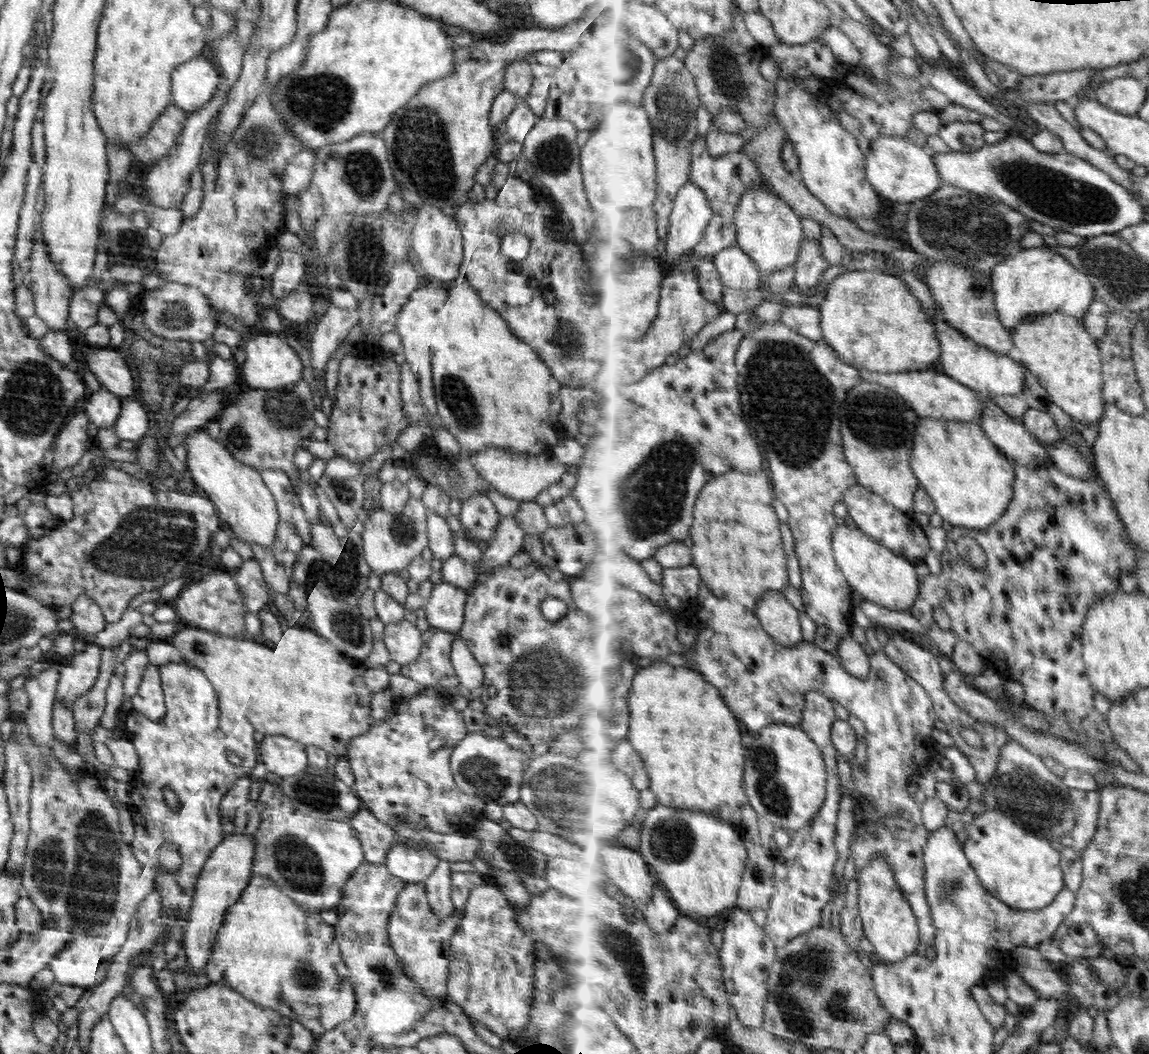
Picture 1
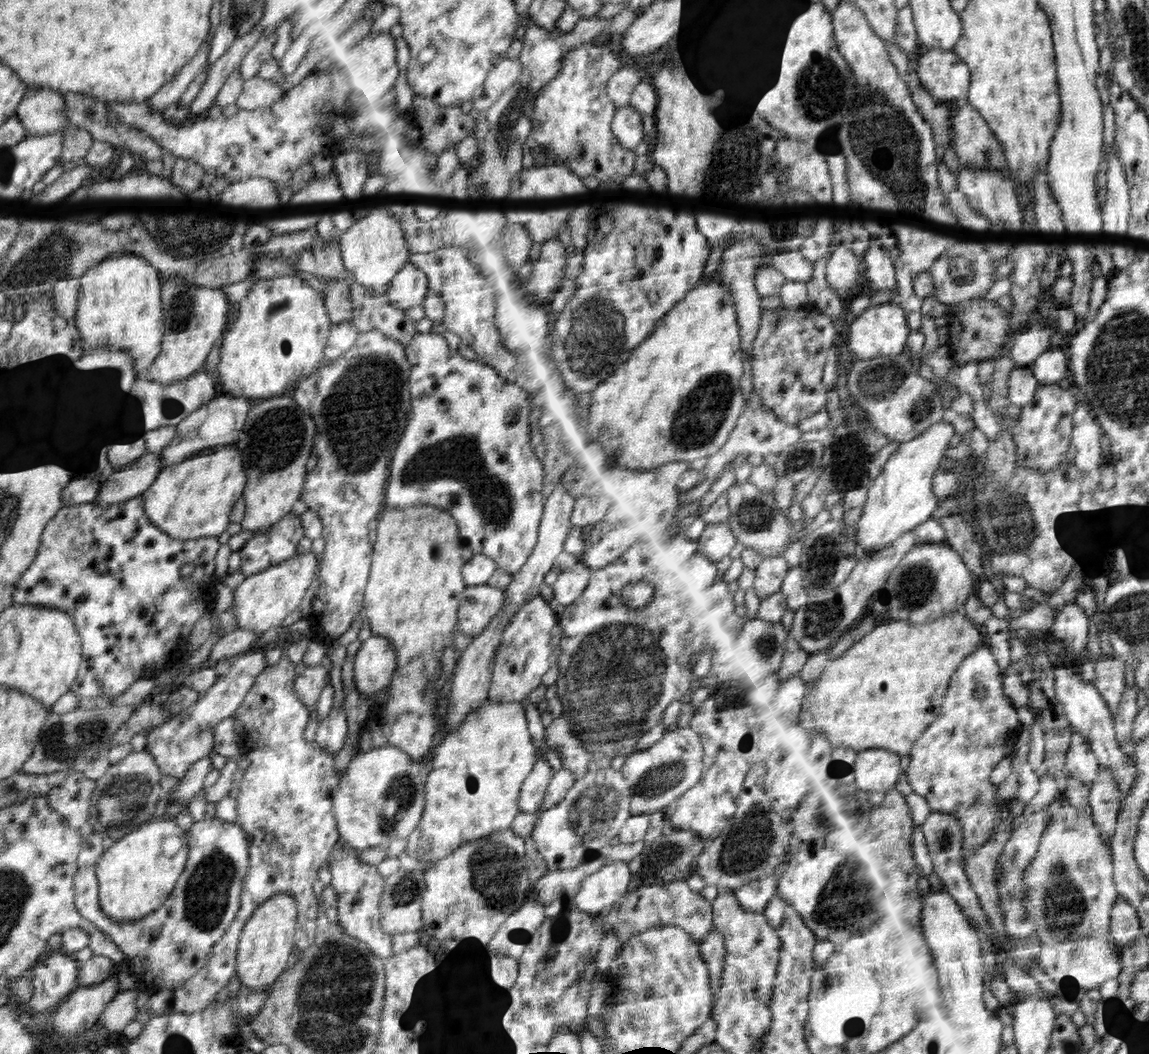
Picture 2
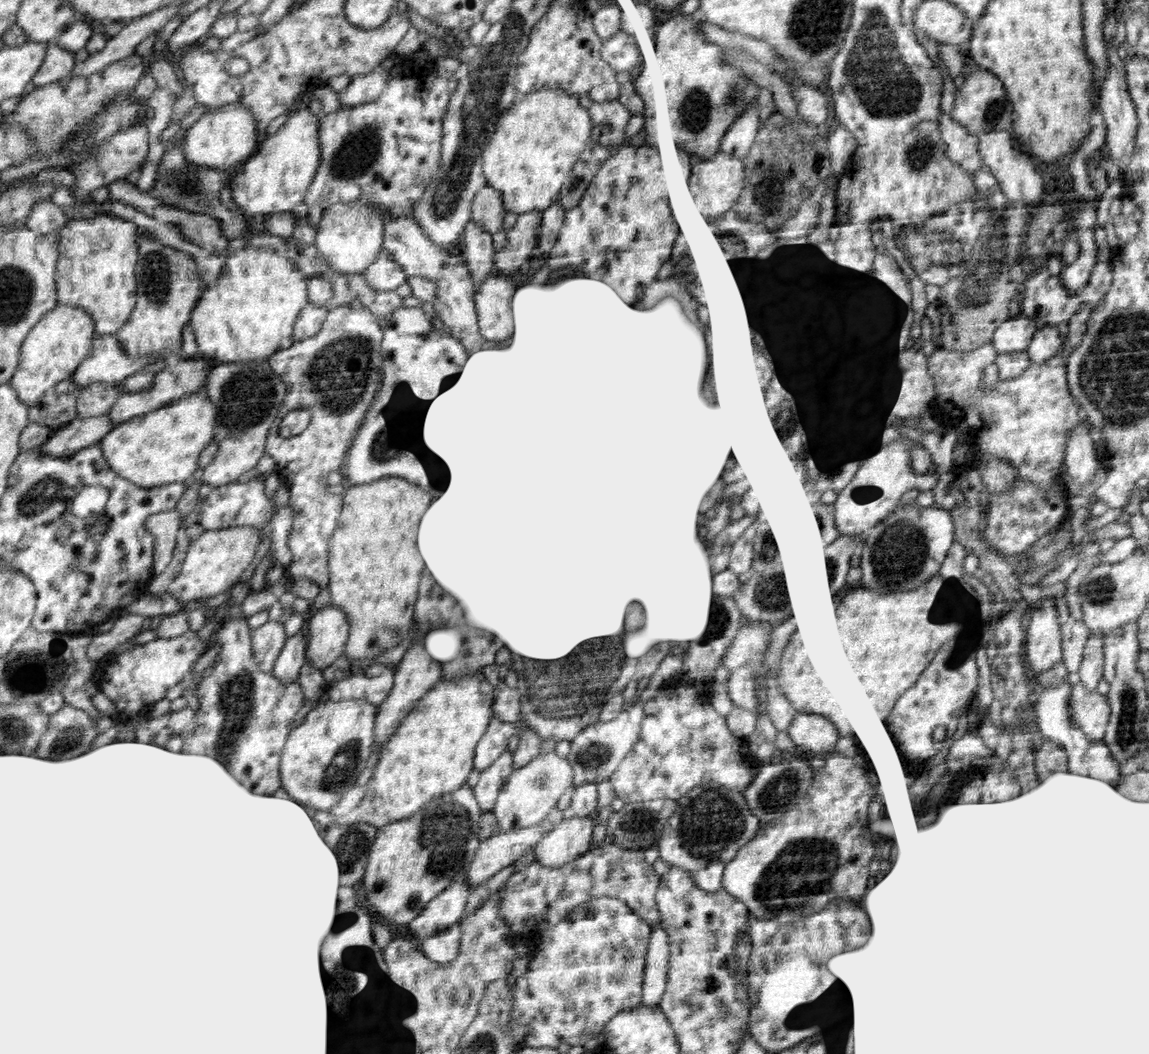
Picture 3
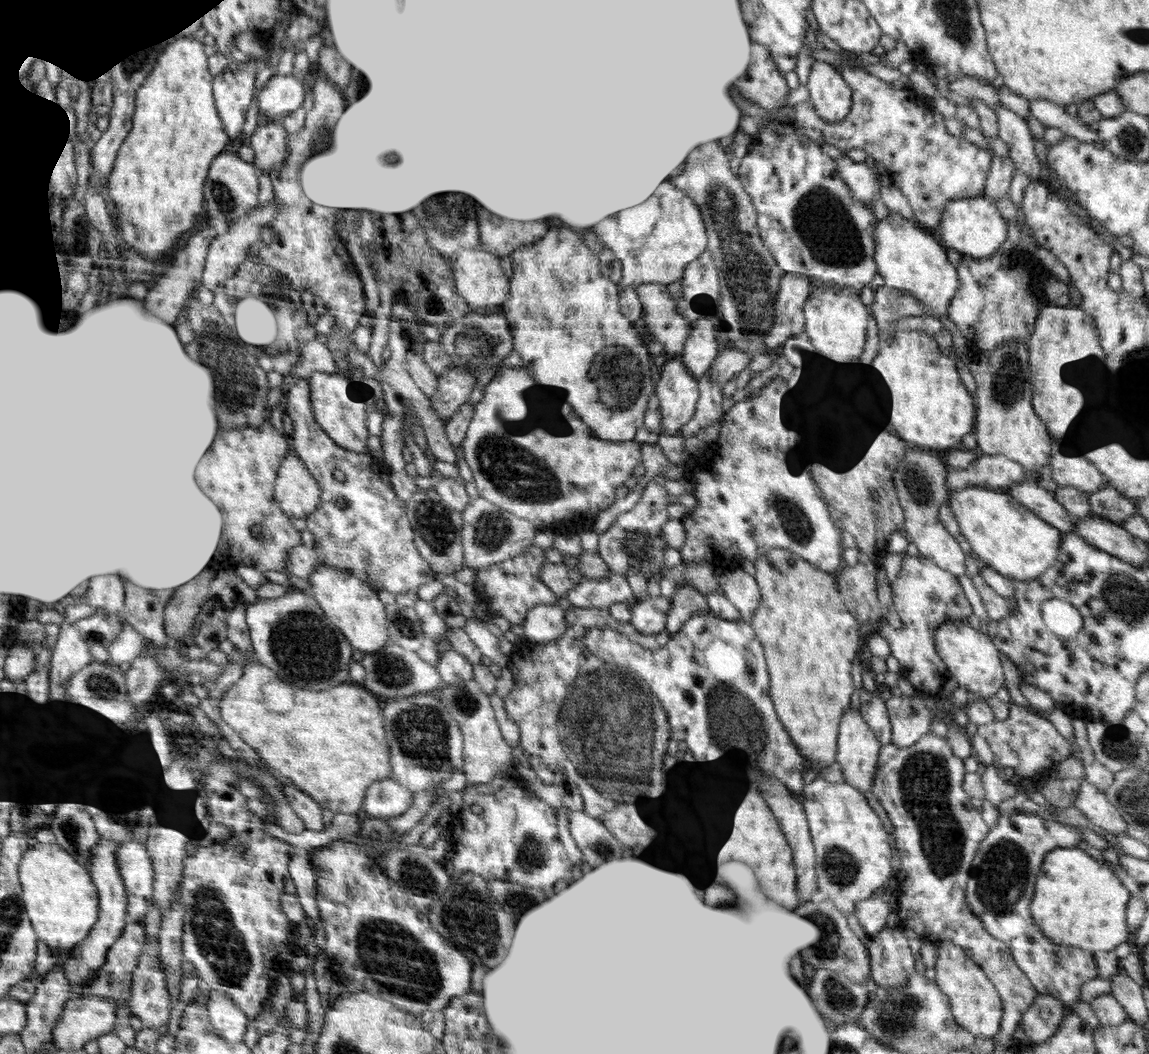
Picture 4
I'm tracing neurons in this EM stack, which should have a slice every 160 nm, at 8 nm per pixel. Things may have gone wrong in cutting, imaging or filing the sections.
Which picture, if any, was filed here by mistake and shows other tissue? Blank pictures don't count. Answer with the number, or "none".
none

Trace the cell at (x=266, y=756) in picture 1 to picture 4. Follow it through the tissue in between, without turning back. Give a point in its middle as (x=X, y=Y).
(x=389, y=798)

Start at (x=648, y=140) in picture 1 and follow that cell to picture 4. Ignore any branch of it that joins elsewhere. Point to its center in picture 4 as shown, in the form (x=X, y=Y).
(x=659, y=257)

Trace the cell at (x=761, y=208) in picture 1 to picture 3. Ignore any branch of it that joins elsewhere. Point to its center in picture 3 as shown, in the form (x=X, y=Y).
(x=350, y=234)

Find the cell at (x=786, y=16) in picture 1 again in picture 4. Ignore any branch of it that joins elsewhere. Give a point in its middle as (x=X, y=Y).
(x=833, y=100)

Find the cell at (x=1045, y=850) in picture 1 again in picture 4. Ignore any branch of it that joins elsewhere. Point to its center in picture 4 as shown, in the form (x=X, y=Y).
(x=1078, y=903)

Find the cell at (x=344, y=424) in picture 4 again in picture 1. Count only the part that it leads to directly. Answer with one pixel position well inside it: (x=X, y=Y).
(x=270, y=364)

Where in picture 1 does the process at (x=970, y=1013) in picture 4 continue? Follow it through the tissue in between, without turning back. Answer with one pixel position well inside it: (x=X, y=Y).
(x=888, y=921)

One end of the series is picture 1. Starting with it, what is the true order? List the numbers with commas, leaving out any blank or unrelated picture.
1, 2, 3, 4

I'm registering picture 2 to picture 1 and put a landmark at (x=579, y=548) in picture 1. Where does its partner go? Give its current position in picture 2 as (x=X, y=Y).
(x=574, y=540)

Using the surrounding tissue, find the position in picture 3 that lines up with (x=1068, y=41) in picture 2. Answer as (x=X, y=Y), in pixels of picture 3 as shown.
(x=1089, y=2)

